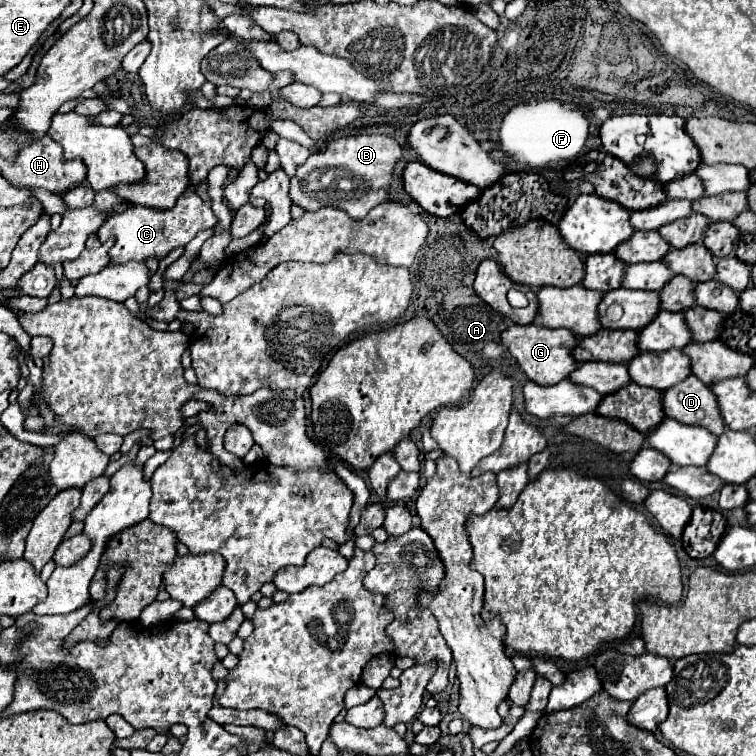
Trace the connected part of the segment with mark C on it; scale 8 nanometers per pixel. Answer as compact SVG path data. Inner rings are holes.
M188 187L186 193L180 195L180 199L176 201L172 209L158 211L158 209L150 209L142 205L132 205L124 213L110 215L104 221L104 225L98 229L98 237L100 241L106 241L110 237L116 239L114 247L110 249L110 263L122 265L126 261L146 261L148 257L156 257L160 261L172 249L186 247L200 231L214 229L216 225L218 225L218 219L214 211L210 209L210 203L198 197L192 187Z

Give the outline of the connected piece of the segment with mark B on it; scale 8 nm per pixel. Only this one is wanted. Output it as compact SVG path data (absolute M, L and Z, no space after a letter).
M352 135L328 143L324 151L312 153L290 179L290 199L306 211L322 207L338 207L352 219L362 219L366 213L386 199L386 189L392 181L394 163L400 159L402 147L386 135Z

